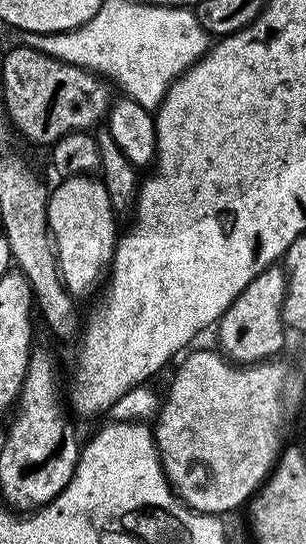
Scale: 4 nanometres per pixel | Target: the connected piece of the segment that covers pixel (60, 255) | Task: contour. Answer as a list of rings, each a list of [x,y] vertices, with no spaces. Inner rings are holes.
[[[72,175],[62,178],[58,183],[60,185],[47,194],[47,232],[54,242],[63,284],[71,297],[80,299],[89,296],[95,288],[98,290],[110,270],[117,240],[117,214],[109,199],[109,191],[105,191],[98,176]]]

